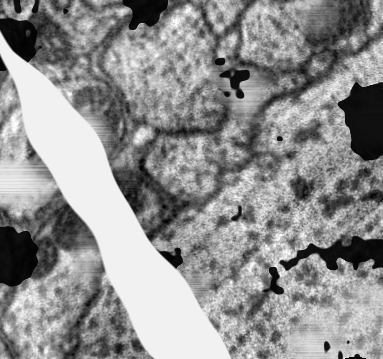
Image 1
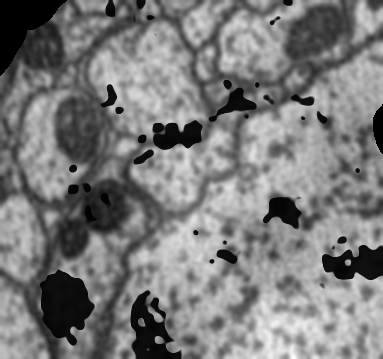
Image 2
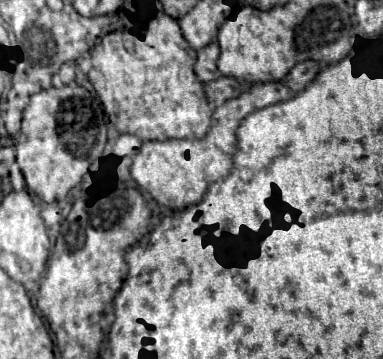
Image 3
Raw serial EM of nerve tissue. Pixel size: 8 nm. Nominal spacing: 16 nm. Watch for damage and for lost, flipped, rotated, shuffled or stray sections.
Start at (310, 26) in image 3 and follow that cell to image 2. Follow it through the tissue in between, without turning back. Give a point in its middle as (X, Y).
(312, 28)

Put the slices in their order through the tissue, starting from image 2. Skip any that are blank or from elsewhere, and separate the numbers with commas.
2, 1, 3

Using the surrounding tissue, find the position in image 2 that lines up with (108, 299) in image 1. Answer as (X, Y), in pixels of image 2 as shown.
(139, 280)

